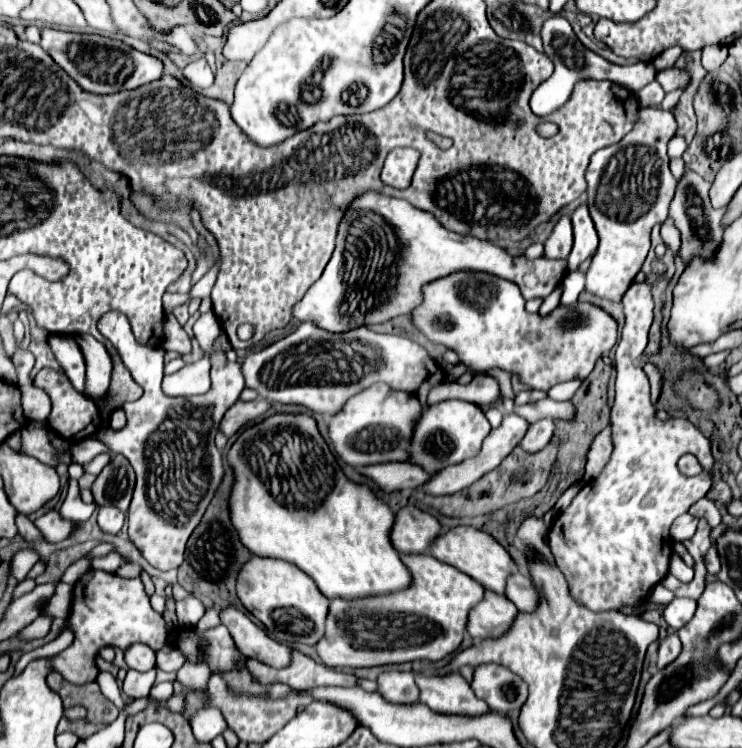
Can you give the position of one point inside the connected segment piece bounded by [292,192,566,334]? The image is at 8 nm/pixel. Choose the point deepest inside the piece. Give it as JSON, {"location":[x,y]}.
{"location":[386,251]}

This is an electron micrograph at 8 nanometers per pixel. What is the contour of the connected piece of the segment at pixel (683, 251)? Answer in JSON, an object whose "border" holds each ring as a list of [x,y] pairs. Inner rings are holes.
{"border":[[[688,172],[682,176],[682,180],[678,182],[676,188],[676,196],[670,204],[670,220],[674,220],[676,228],[682,234],[682,246],[680,246],[680,256],[684,260],[684,264],[688,266],[696,256],[710,260],[714,258],[714,254],[718,252],[720,244],[722,244],[722,236],[724,236],[724,216],[726,216],[726,206],[720,210],[714,210],[710,204],[710,196],[708,196],[708,184],[704,178],[696,176],[694,172]]]}

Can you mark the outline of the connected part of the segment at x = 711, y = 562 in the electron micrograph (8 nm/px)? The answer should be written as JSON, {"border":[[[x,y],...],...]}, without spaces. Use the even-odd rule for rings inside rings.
{"border":[[[716,546],[710,548],[706,554],[706,568],[708,568],[708,574],[712,574],[712,576],[716,576],[720,572],[720,556],[718,556]]]}

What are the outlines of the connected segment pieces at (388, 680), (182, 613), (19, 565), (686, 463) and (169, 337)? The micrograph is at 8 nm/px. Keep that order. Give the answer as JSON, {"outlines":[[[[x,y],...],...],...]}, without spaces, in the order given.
{"outlines":[[[[384,672],[378,678],[378,692],[392,704],[416,704],[420,690],[410,672]]],[[[186,596],[184,600],[176,602],[176,614],[178,614],[178,626],[180,628],[194,628],[196,622],[204,616],[206,608],[202,604],[202,600],[198,600],[196,596]]],[[[20,550],[12,560],[12,574],[18,580],[24,580],[36,562],[38,562],[38,554],[34,550]]],[[[685,454],[678,461],[678,469],[682,474],[686,474],[686,476],[694,476],[702,471],[702,468],[692,454]]],[[[172,314],[164,320],[164,350],[174,350],[178,354],[190,354],[192,350],[192,338],[184,332],[184,328],[176,322]]]]}

